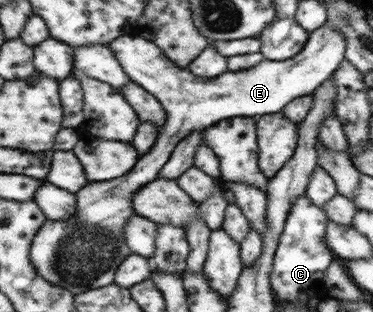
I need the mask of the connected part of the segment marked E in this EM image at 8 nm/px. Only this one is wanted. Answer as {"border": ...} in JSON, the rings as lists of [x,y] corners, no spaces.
{"border":[[[325,23],[315,31],[310,32],[304,49],[287,61],[264,59],[249,69],[227,71],[215,78],[204,79],[195,76],[188,68],[182,68],[173,63],[173,60],[170,60],[165,51],[157,47],[156,43],[139,37],[136,32],[118,37],[107,45],[111,48],[117,61],[131,81],[137,86],[143,87],[145,91],[158,99],[159,104],[165,109],[168,122],[165,123],[165,127],[158,134],[156,145],[153,145],[153,149],[147,155],[140,157],[133,170],[125,174],[124,177],[111,179],[110,181],[89,182],[76,194],[78,197],[78,209],[75,211],[75,216],[71,216],[69,220],[54,221],[46,219],[44,226],[33,238],[30,258],[33,259],[33,265],[37,267],[38,274],[43,276],[49,283],[67,288],[75,296],[115,283],[115,275],[120,263],[128,255],[132,254],[124,234],[125,223],[129,223],[133,215],[137,215],[132,206],[132,197],[136,194],[137,189],[142,188],[146,183],[152,182],[158,177],[165,163],[168,163],[177,144],[185,140],[191,132],[213,126],[223,119],[258,118],[266,114],[275,114],[282,111],[292,102],[292,99],[313,94],[317,87],[320,87],[325,80],[331,78],[333,72],[345,60],[344,53],[346,50],[344,35],[338,29],[334,29],[334,27],[330,27]]]}

